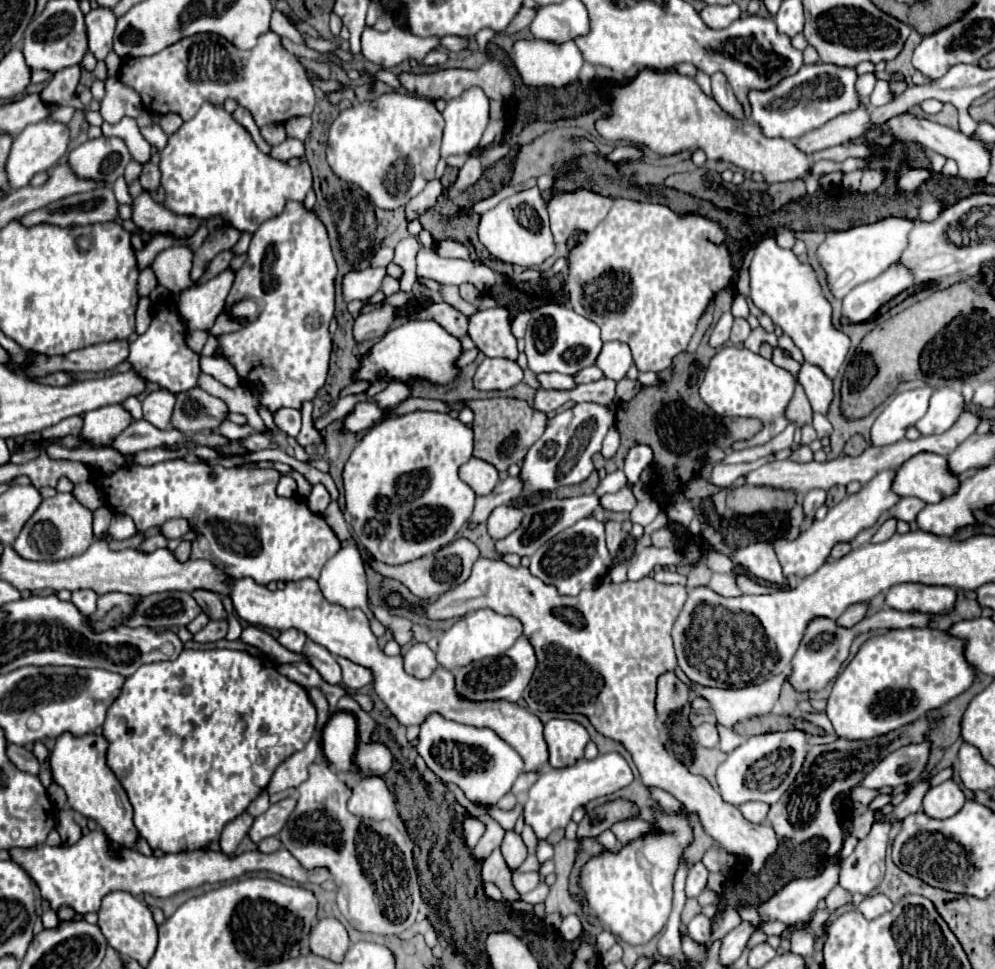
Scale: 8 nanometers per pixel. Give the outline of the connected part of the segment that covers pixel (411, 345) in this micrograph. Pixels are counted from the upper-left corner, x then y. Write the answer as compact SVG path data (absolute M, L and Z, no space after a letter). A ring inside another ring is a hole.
M408 321L400 327L388 329L388 333L360 359L356 381L376 383L380 379L386 379L388 383L428 381L430 385L448 385L462 375L462 369L456 365L460 355L462 343L436 321ZM380 371L386 371L386 375L380 377Z

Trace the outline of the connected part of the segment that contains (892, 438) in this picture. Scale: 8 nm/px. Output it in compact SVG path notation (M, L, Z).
M918 387L904 393L898 393L886 409L876 417L870 437L874 447L892 445L900 441L910 425L914 425L928 409L932 389L930 387Z

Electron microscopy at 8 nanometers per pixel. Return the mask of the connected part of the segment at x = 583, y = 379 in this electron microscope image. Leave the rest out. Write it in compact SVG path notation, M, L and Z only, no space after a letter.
M588 367L588 369L582 369L580 373L572 375L576 383L590 383L590 381L596 381L602 377L602 371L598 367Z

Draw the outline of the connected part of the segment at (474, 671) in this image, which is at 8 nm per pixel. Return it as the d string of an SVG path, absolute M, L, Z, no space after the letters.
M520 635L518 641L506 653L502 653L498 657L478 659L478 661L462 667L456 673L456 689L460 695L474 699L474 701L508 699L508 701L516 703L522 697L522 691L528 685L534 669L536 669L536 655L534 655L532 643L528 641L528 637Z

